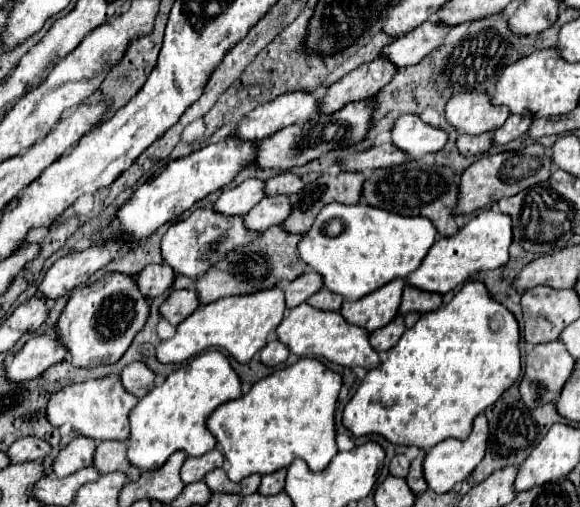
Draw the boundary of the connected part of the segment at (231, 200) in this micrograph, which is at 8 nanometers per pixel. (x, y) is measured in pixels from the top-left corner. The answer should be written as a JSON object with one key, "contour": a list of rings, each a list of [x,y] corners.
{"contour":[[[254,177],[246,179],[234,189],[226,189],[214,203],[214,209],[218,209],[224,215],[246,215],[262,199],[264,199],[264,181]]]}

